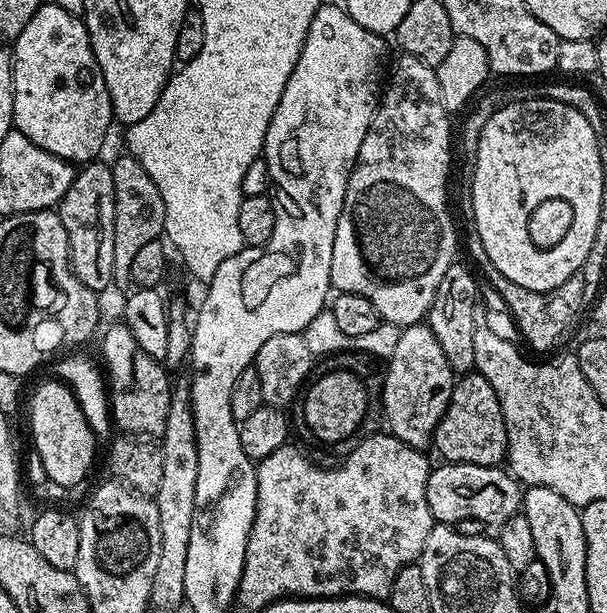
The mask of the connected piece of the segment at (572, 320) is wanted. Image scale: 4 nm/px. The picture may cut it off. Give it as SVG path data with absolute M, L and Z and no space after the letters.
M472 230L472 249L466 255L473 263L471 266L479 272L482 279L482 274L484 274L485 281L500 294L500 299L508 306L508 311L512 314L512 319L516 322L521 337L536 351L550 350L575 325L580 310L582 310L581 315L585 310L583 274L571 275L569 279L562 281L562 285L558 285L558 289L553 291L522 289L522 285L514 285L514 281L510 281L510 277L502 277L502 273L498 273L498 269L494 269L494 261L490 261L490 257L486 257L486 249L480 244L476 230Z

